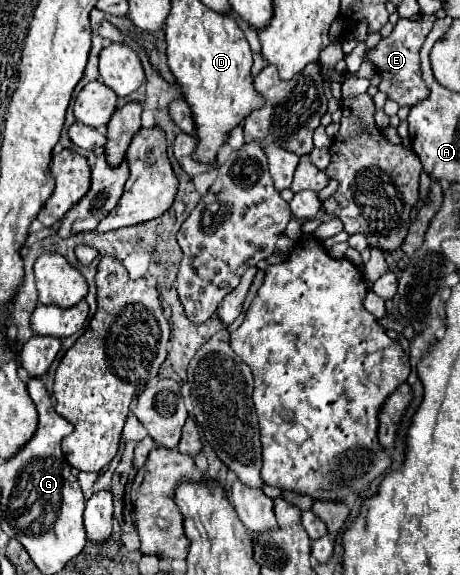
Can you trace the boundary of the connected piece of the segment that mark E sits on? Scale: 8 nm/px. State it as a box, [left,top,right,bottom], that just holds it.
[369,16,437,106]

